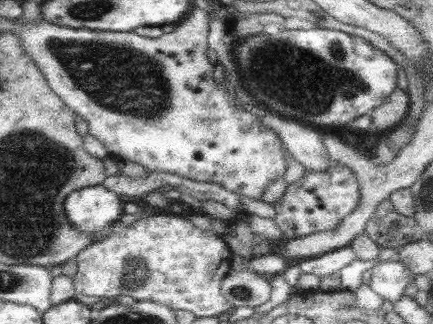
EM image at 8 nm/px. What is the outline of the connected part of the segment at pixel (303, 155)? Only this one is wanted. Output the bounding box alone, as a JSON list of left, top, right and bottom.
[258,114,329,173]

